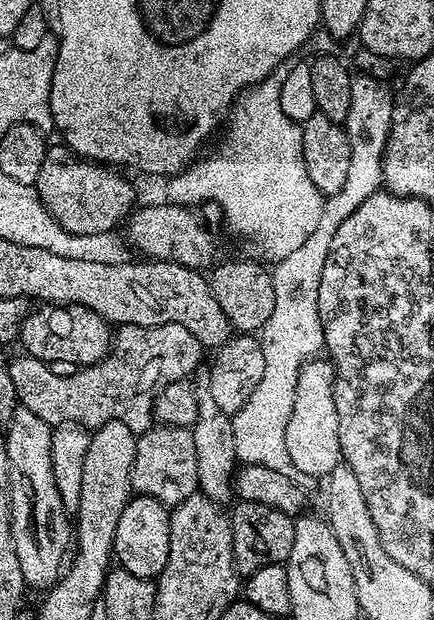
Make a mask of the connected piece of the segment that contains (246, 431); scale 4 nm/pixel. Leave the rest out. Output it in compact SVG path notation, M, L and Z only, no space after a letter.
M354 74L350 81L352 102L348 102L348 118L344 121L344 127L352 154L344 186L340 186L336 194L323 199L320 218L312 234L308 234L308 239L298 249L292 250L288 258L273 265L276 306L272 306L272 314L260 330L264 350L264 378L260 378L260 386L252 390L248 402L244 402L242 409L232 416L239 461L242 464L268 466L271 470L280 470L280 474L294 472L292 458L288 458L288 442L284 442L284 430L288 430L288 418L292 418L298 375L303 363L317 357L324 348L318 291L320 274L324 274L324 258L328 258L328 246L332 246L332 238L336 238L340 222L344 222L344 218L348 218L348 214L352 214L352 210L356 210L364 198L379 191L384 184L382 157L386 151L386 136L390 133L395 93L389 92L385 88L387 85L375 76Z

